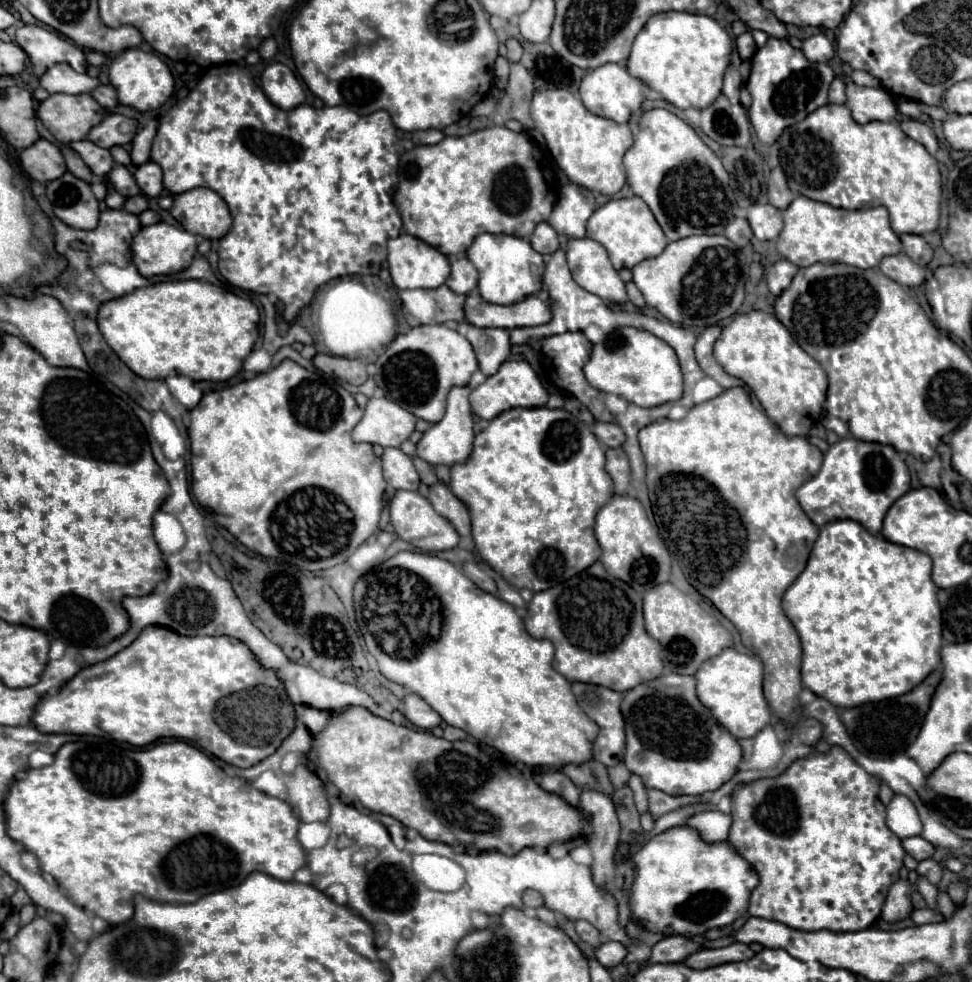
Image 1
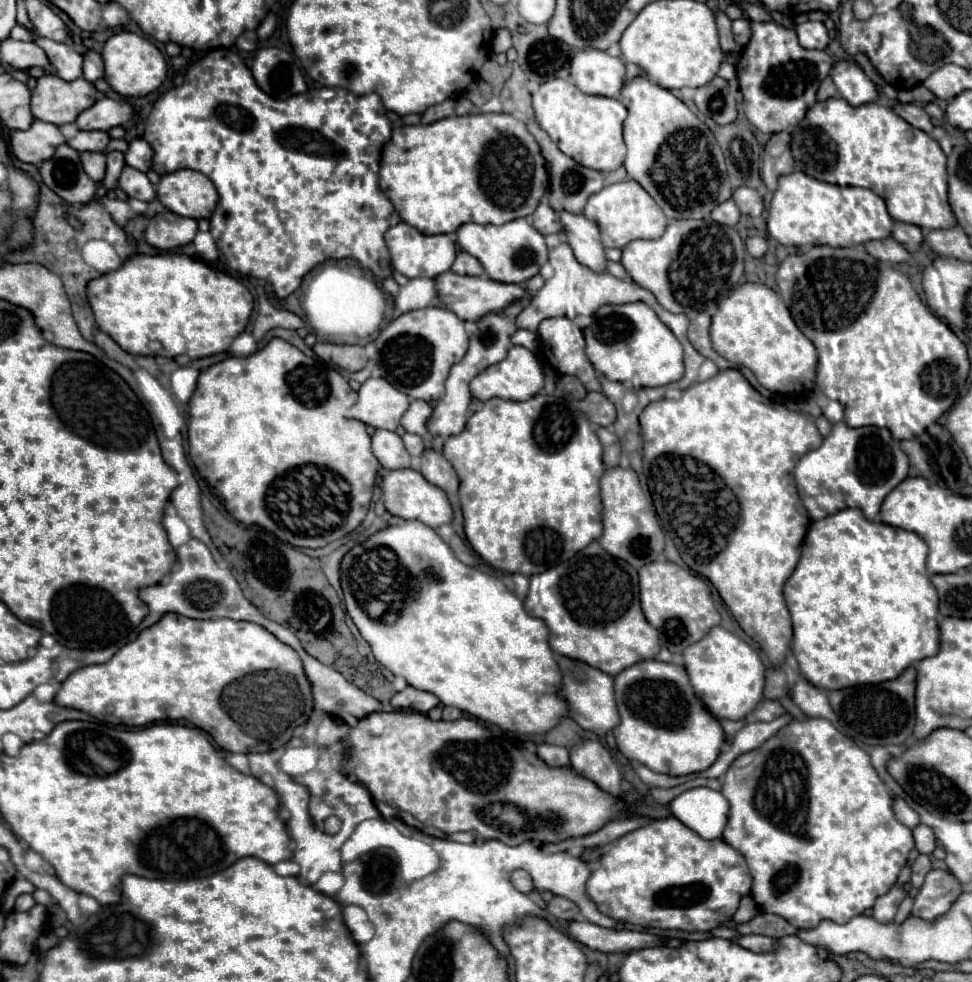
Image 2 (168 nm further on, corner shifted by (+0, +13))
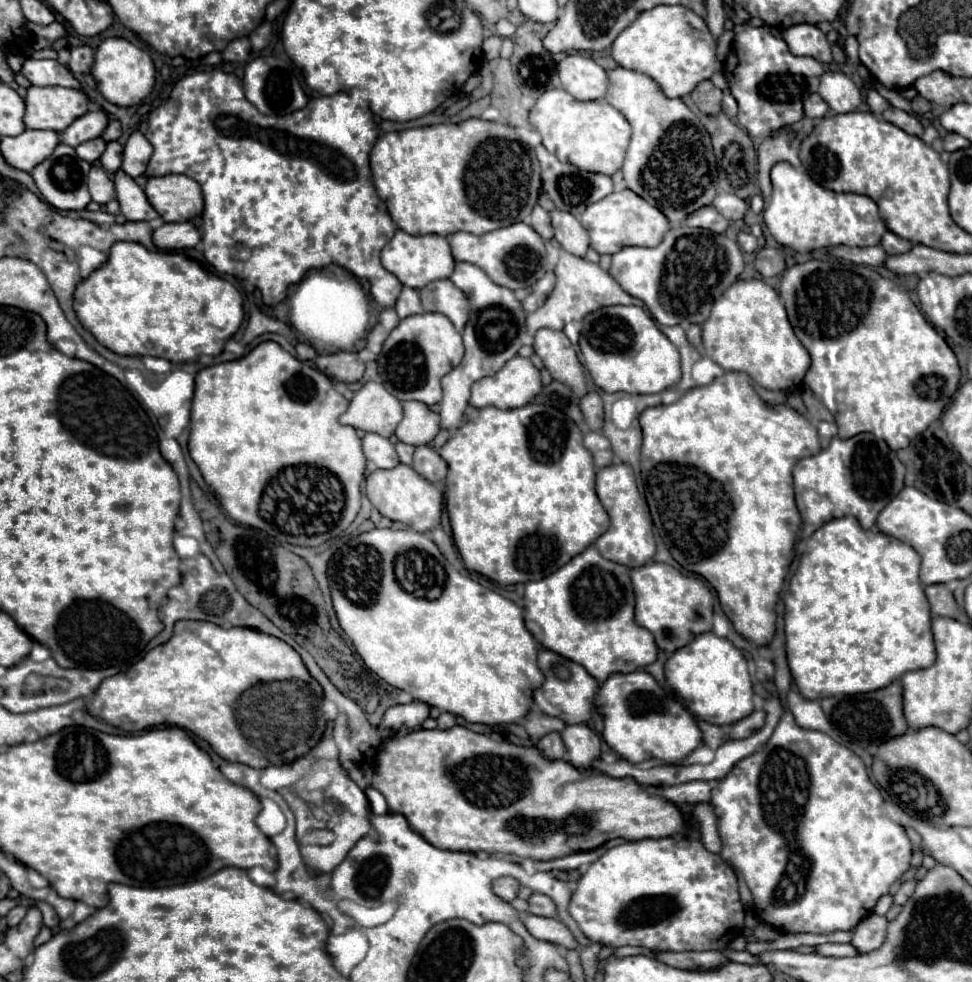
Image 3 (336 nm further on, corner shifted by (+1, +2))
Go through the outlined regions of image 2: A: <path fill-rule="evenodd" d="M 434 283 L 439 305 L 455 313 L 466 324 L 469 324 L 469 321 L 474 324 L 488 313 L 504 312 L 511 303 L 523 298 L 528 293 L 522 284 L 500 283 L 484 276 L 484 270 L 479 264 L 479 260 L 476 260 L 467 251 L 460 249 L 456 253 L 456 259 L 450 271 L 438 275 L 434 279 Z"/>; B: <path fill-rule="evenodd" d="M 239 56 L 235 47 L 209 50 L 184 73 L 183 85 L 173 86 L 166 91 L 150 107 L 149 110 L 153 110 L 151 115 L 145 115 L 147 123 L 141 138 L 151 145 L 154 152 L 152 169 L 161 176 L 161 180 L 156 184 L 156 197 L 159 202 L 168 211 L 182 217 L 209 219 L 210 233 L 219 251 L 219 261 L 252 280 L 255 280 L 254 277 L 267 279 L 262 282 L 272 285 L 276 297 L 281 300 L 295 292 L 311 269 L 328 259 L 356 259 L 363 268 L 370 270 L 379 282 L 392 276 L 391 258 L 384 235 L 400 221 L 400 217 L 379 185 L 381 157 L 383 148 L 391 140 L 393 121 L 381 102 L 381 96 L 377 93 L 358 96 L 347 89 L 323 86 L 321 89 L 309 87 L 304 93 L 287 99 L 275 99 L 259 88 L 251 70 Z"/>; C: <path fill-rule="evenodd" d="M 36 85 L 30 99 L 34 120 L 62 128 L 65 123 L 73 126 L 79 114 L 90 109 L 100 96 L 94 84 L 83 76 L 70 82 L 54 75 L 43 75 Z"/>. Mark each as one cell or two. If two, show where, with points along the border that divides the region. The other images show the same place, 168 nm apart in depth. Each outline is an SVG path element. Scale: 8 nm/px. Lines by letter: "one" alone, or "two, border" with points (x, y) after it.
A: two, border (450, 270), (462, 275), (483, 276)
B: two, border (161, 176), (180, 168), (202, 172), (214, 185), (218, 195), (218, 202), (210, 219)
C: one

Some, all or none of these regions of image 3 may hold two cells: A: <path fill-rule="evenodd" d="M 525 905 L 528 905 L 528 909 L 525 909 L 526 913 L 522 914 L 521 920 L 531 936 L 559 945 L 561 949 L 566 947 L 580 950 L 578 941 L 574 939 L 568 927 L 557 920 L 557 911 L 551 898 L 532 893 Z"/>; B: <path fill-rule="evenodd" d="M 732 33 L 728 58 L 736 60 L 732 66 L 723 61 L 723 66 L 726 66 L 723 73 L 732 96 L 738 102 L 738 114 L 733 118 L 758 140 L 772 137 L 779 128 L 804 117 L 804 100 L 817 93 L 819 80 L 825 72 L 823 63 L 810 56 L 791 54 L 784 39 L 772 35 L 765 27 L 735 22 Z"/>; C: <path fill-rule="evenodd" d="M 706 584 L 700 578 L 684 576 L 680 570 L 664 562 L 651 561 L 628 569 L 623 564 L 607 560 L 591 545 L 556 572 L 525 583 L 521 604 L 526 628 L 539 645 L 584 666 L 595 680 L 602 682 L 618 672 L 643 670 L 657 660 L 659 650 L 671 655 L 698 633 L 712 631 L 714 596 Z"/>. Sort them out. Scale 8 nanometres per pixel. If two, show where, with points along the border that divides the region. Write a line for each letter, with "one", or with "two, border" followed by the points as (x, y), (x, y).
A: two, border (526, 913), (541, 915), (556, 917)
B: one
C: two, border (629, 569), (630, 586), (634, 599), (634, 620), (652, 634), (653, 640), (659, 649)

